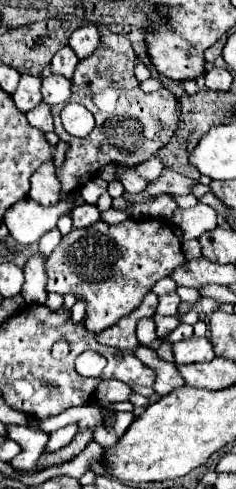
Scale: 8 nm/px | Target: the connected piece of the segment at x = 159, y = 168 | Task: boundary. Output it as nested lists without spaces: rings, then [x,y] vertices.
[[[153,157],[153,159],[149,159],[149,161],[141,163],[141,165],[137,165],[135,171],[137,171],[145,181],[153,183],[153,181],[157,181],[157,179],[167,171],[167,165],[165,165],[159,157]]]

